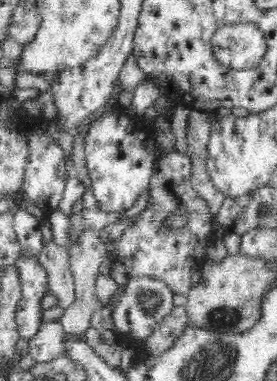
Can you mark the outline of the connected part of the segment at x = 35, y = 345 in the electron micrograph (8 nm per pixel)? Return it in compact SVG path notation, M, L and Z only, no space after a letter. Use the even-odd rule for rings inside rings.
M44 323L40 331L28 340L28 353L37 363L48 363L63 357L62 338L64 330L61 324Z

